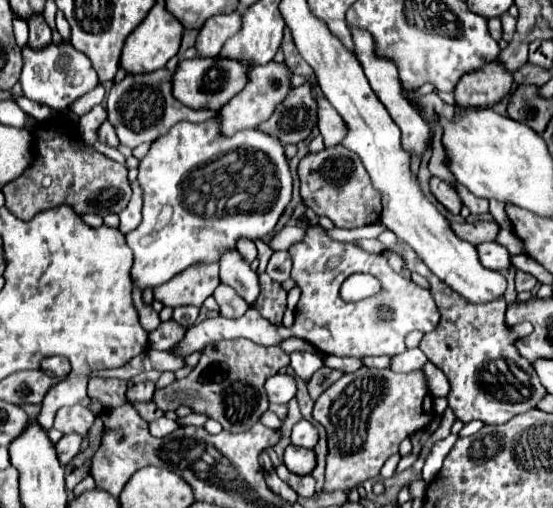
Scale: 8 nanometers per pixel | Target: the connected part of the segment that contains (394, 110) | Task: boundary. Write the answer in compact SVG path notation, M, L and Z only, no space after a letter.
M350 28L350 32L352 32L352 40L354 40L356 58L360 60L372 90L376 92L378 100L386 106L388 114L392 116L392 120L402 130L402 148L404 148L404 152L408 152L410 156L424 156L424 152L428 150L428 142L430 142L432 132L430 132L428 124L422 120L422 116L416 112L416 108L404 98L404 94L402 94L404 88L402 88L402 82L400 82L400 76L398 76L398 68L394 66L394 62L390 58L376 54L374 36L372 34L368 34L366 30L358 30L358 28Z

